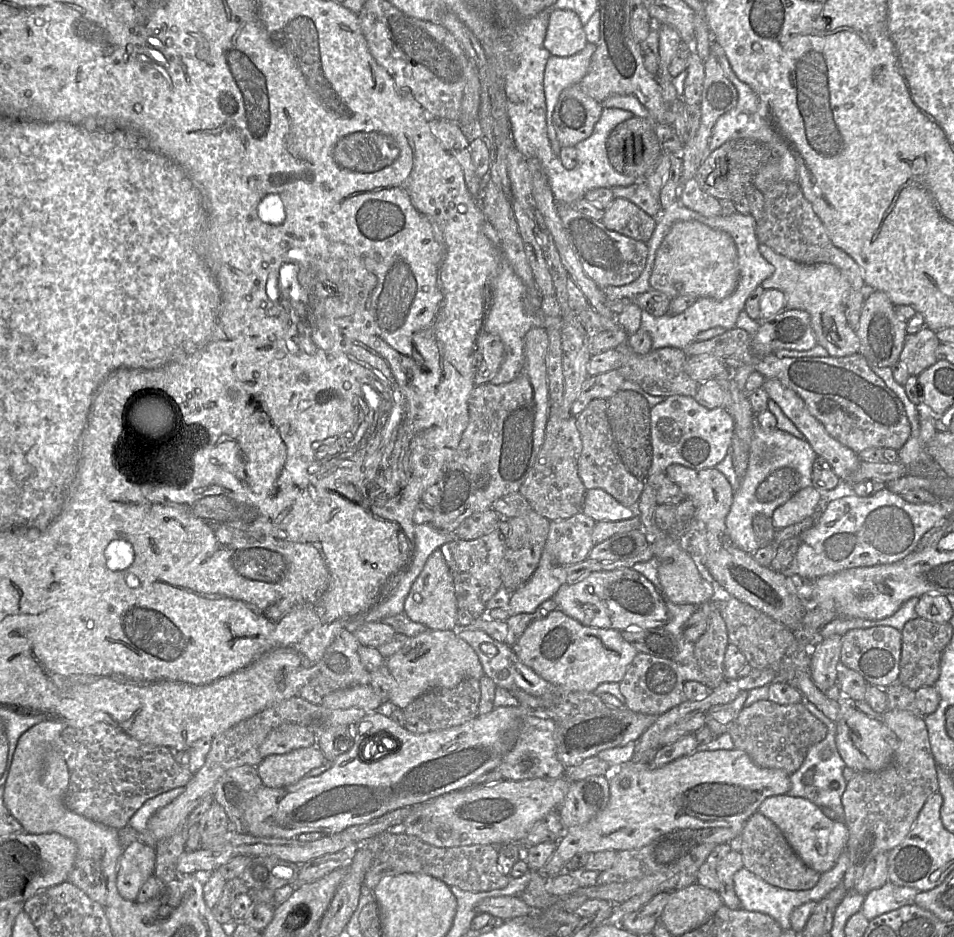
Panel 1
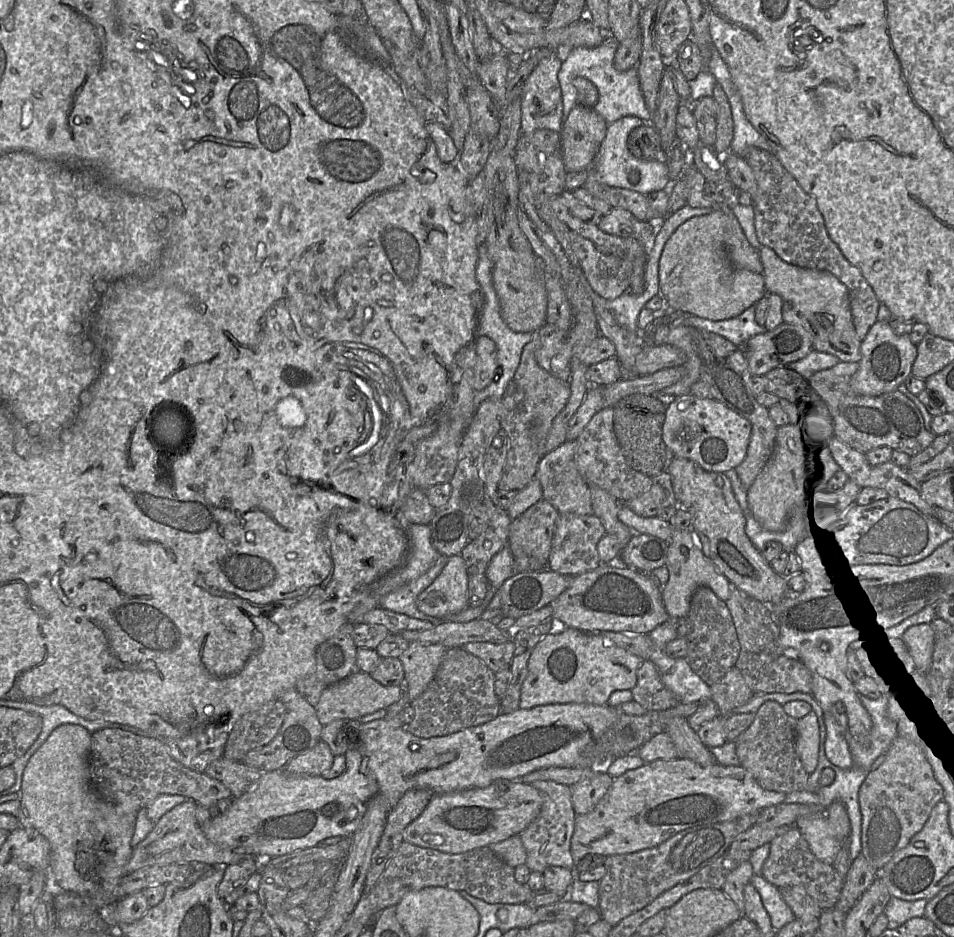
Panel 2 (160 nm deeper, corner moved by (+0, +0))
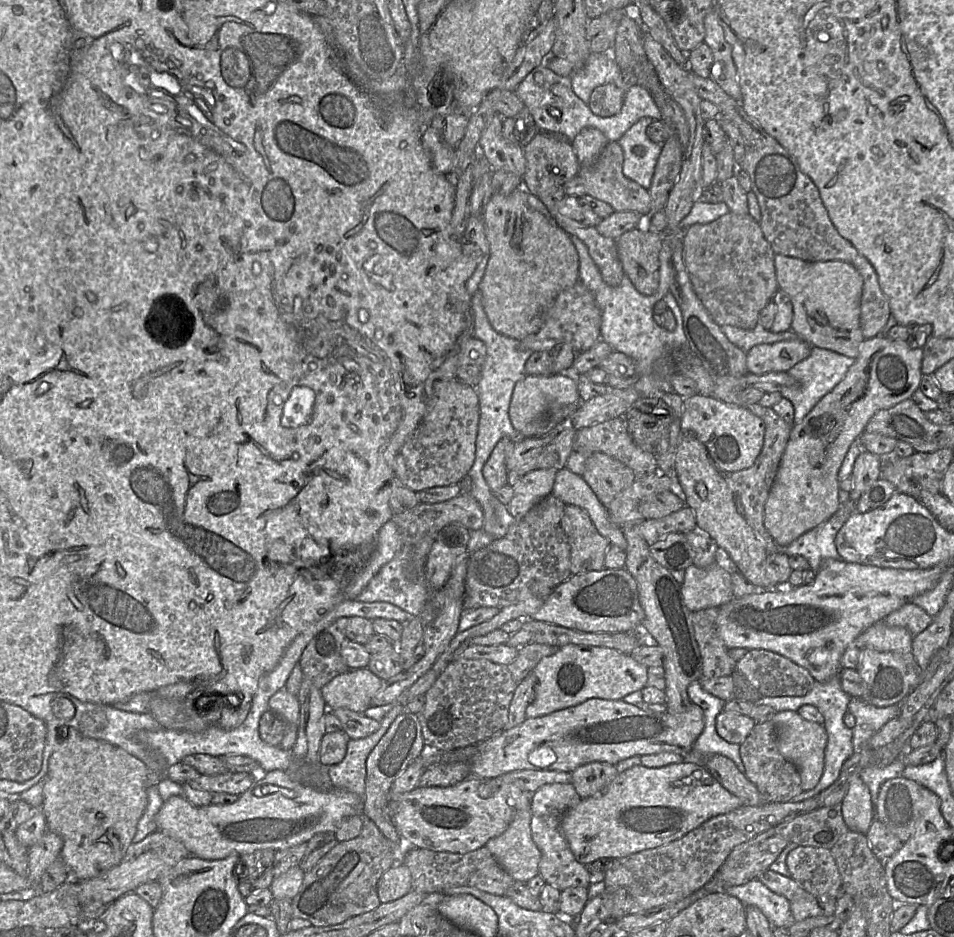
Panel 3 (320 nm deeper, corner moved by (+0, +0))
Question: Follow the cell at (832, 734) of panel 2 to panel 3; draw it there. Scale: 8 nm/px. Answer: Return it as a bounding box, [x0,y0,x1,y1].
[841,775,875,835]

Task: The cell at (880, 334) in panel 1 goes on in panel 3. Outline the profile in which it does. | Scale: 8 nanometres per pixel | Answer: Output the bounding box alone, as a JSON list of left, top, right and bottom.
[764,335,923,546]

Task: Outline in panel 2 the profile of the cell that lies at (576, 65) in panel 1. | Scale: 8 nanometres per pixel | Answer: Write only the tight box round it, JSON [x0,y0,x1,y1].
[557,39,651,124]

